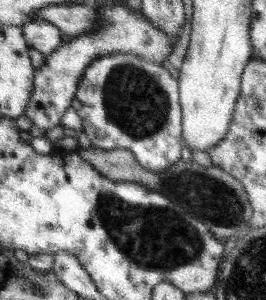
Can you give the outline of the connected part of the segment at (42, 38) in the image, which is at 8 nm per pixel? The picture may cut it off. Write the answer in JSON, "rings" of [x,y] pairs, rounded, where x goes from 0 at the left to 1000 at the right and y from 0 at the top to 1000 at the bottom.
{"rings":[[[102,70],[86,87],[94,137],[105,150],[132,160],[132,167],[158,177],[165,187],[184,187],[184,180],[214,170],[214,160],[226,157],[229,143],[241,140],[241,130],[229,123],[237,107],[184,70]]]}

